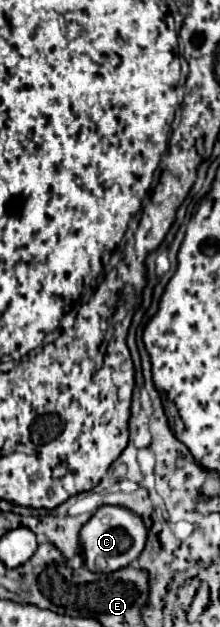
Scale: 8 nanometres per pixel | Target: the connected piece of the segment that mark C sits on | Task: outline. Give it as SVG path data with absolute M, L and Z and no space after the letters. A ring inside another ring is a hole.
M102 505L92 519L80 531L82 553L86 557L86 567L96 573L110 573L130 565L142 553L146 545L146 527L140 515L120 505Z

